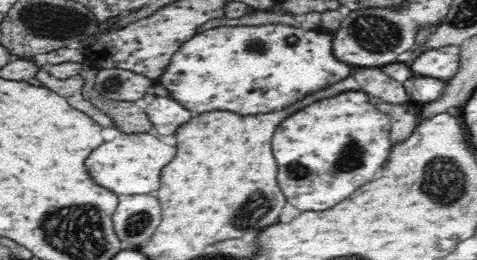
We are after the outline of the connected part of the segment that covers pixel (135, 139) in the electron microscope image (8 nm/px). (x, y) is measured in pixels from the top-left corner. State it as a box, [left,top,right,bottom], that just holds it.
[87,133,175,195]

